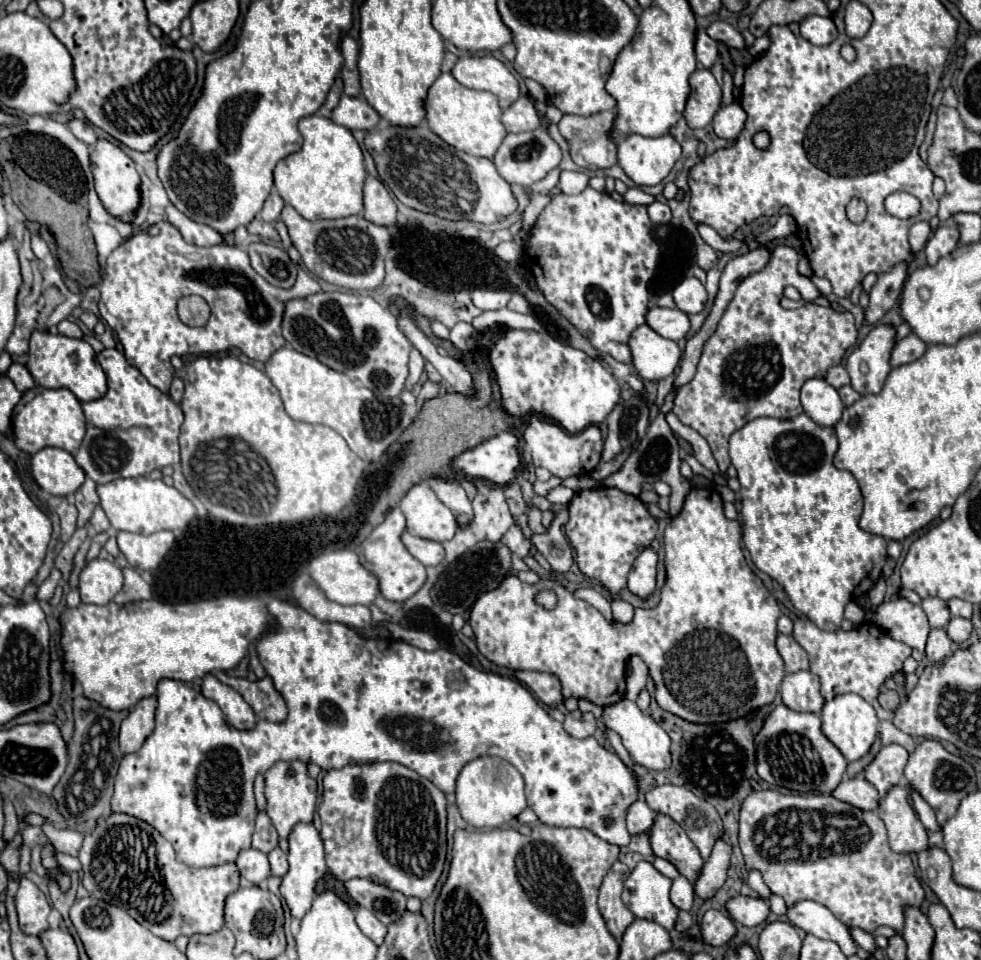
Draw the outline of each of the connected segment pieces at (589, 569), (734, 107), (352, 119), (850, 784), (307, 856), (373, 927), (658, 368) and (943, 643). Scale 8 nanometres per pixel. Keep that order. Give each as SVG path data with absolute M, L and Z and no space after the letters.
M596 488L578 492L570 508L570 522L566 524L566 536L576 550L576 564L588 576L598 580L612 594L620 594L626 586L628 572L636 556L650 546L658 532L656 520L640 498L620 492L618 488Z
M730 104L730 106L722 106L720 112L716 112L712 126L718 138L734 140L742 132L744 120L746 120L746 112L740 108L740 104Z
M342 96L338 106L330 112L330 120L348 130L372 130L380 116L366 100Z
M866 778L842 780L838 784L838 788L832 792L832 796L836 796L838 800L852 804L860 810L876 810L882 800L880 794L876 792L876 788L872 784L868 784Z
M296 824L294 832L290 834L290 852L288 852L288 862L290 862L290 870L288 874L282 878L280 884L280 894L286 900L290 914L298 920L302 920L302 916L310 910L312 906L312 898L314 898L314 888L316 882L324 876L326 872L326 862L324 862L324 846L322 846L322 838L318 834L318 830L312 824Z
M358 908L356 910L356 922L360 926L360 930L374 942L374 944L382 944L384 942L384 936L388 932L388 928L366 908Z
M648 324L638 326L630 334L630 350L634 368L646 380L660 380L674 374L682 356L674 340L662 338Z
M932 628L928 634L928 644L926 644L926 656L930 662L942 662L952 654L954 642L948 638L946 630L942 628Z

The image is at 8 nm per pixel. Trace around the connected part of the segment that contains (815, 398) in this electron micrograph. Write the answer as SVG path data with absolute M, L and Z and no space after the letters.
M812 378L802 386L802 406L818 426L834 426L844 410L838 392L822 378Z

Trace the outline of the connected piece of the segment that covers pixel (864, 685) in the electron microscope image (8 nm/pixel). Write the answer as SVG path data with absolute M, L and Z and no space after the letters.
M798 618L794 622L794 640L808 652L810 670L820 678L822 696L832 700L838 694L858 694L866 702L872 702L880 694L880 686L894 672L902 670L902 662L910 656L910 648L874 624L862 624L852 632L824 632L816 628L808 618Z

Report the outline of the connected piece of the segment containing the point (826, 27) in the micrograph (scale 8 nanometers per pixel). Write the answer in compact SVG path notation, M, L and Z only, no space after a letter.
M806 16L800 22L800 34L818 46L826 46L832 40L836 40L838 30L834 26L834 22L830 18L822 18L822 16Z

